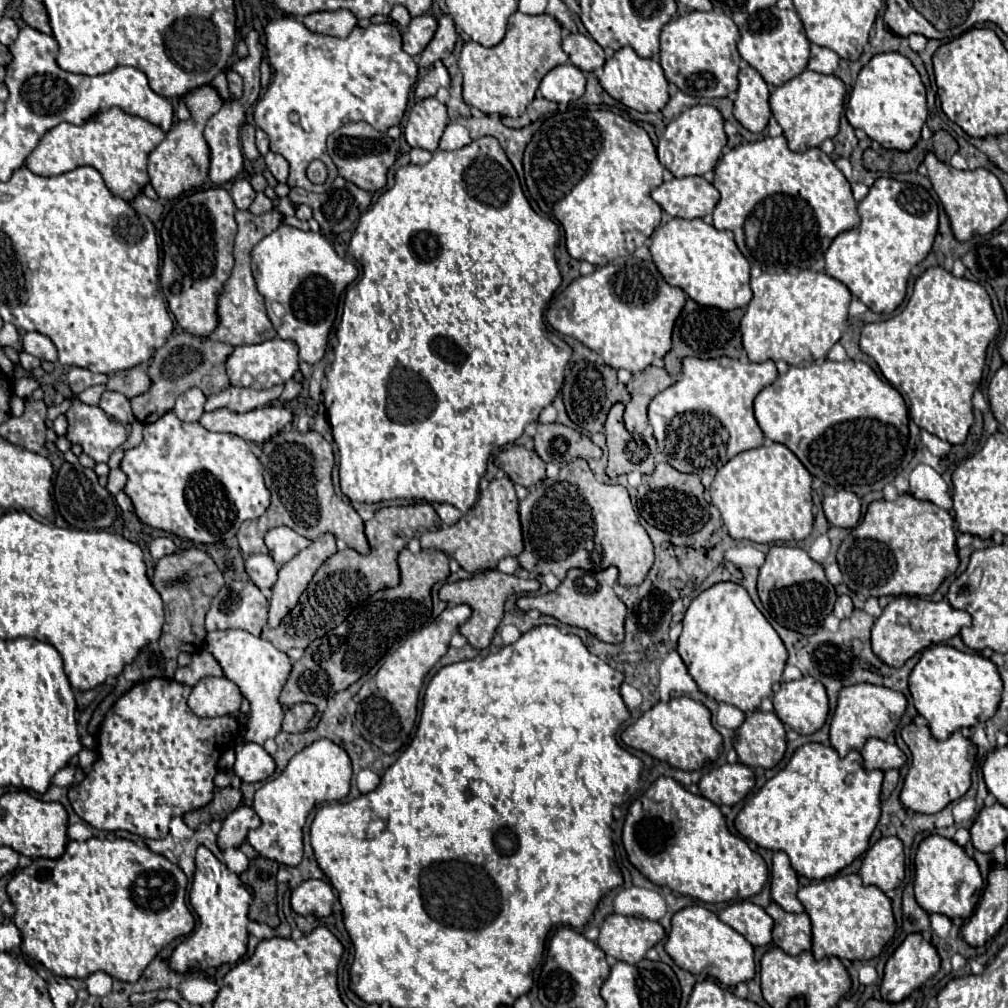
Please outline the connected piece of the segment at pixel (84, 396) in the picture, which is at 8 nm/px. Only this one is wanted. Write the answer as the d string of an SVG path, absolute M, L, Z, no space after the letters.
M95 385L95 387L89 387L89 389L85 389L83 393L79 393L77 397L81 399L81 401L91 401L91 405L97 405L99 403L99 399L101 399L101 395L107 391L107 387L105 385Z

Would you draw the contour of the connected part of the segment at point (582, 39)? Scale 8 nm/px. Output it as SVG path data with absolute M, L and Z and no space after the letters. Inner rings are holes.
M571 33L563 39L563 51L569 55L569 61L581 71L593 71L605 63L605 53L597 41L581 33Z

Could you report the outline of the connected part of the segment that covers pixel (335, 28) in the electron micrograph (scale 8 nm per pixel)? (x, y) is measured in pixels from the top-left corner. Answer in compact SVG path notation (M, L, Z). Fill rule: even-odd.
M321 11L321 13L311 13L303 19L303 23L323 35L333 35L333 37L347 37L353 27L357 25L357 19L351 11Z

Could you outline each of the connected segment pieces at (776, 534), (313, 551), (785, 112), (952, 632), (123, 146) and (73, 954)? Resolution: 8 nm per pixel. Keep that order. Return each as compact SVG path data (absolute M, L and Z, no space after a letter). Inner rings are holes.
M771 443L729 459L717 471L709 493L711 503L719 509L733 539L749 539L755 543L799 541L813 527L811 479L811 473L785 445Z
M325 533L279 569L279 577L271 589L273 595L269 599L269 617L267 617L269 627L277 627L281 619L295 607L299 595L307 589L315 571L335 551L337 551L335 537L331 533Z
M805 69L803 73L799 73L791 81L787 81L785 85L777 87L771 93L769 105L771 105L773 117L783 127L783 135L789 141L789 149L791 151L807 151L809 147L819 147L825 139L831 139L831 137L837 135L837 131L839 131L839 119L841 119L841 113L843 113L843 107L845 107L845 85L835 75L821 75L821 73Z
M895 597L885 609L883 615L875 621L871 629L873 653L887 663L889 667L903 667L917 651L923 651L931 645L943 643L959 635L961 627L969 625L971 617L965 611L953 609L947 601L927 601L921 597Z
M113 107L111 111L99 113L83 125L63 121L57 127L49 129L41 137L37 147L27 155L25 167L35 175L53 177L81 165L91 165L101 173L109 191L125 201L131 201L149 183L147 157L161 143L163 137L165 133L159 127L141 117L127 115L119 107Z
M92 837L79 843L79 841L69 841L67 843L67 849L61 857L57 859L33 859L33 863L21 871L17 871L13 875L13 879L9 881L7 885L7 893L9 893L9 899L11 903L15 905L15 915L13 915L13 923L17 925L17 929L21 931L21 951L25 955L29 955L31 959L35 961L41 961L49 971L53 971L55 975L59 977L75 977L75 979L85 979L89 977L91 973L95 971L103 971L115 979L121 979L121 981L129 981L129 983L135 983L141 973L145 971L145 967L151 963L151 959L167 945L171 943L175 937L181 937L181 935L189 935L193 931L193 925L195 925L195 919L193 915L189 913L187 905L185 905L185 887L187 887L187 877L185 873L179 869L179 865L171 863L165 855L159 855L159 853L153 853L149 847L137 847L133 841L123 838L98 839Z

